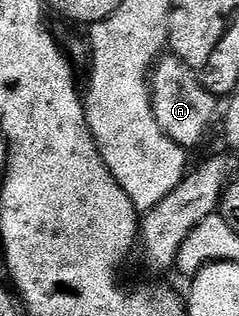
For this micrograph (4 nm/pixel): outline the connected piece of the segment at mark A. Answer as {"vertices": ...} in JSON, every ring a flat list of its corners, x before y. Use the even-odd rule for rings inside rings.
{"vertices":[[161,56,160,60,152,66,150,88,154,119,158,119,158,127,162,127,165,138,178,143,181,150,184,151,202,144,208,128,215,121,217,124,218,121,218,113,216,117,217,98,213,94,207,93,202,87,202,83,198,83,198,79,190,71,190,67,186,67,186,63,182,63,182,59,177,57]]}

